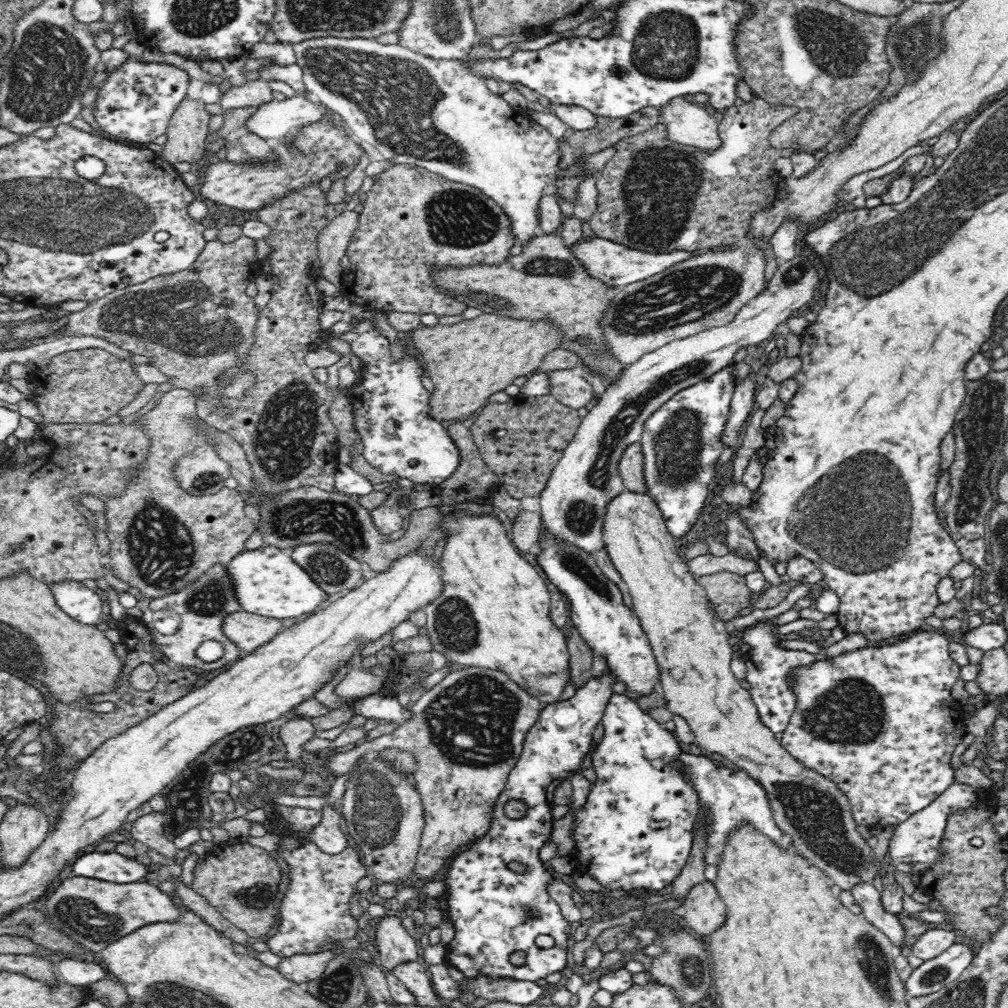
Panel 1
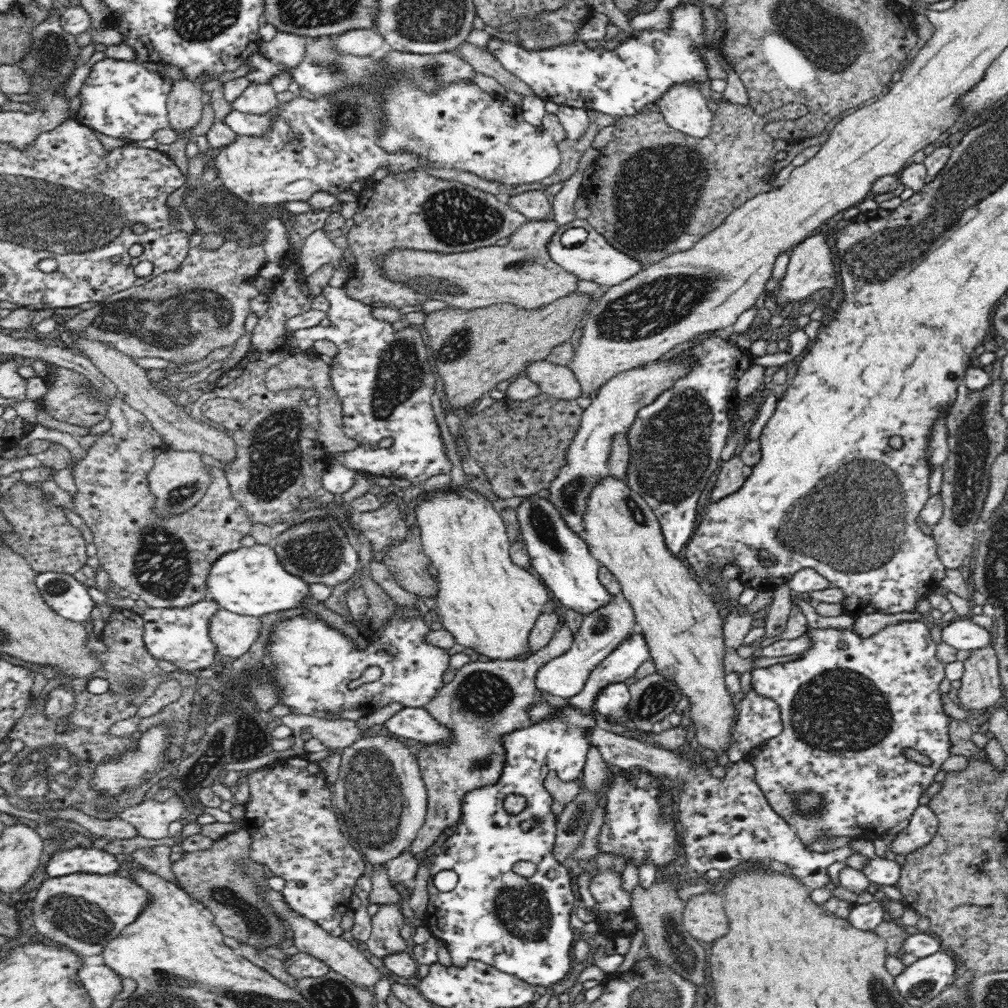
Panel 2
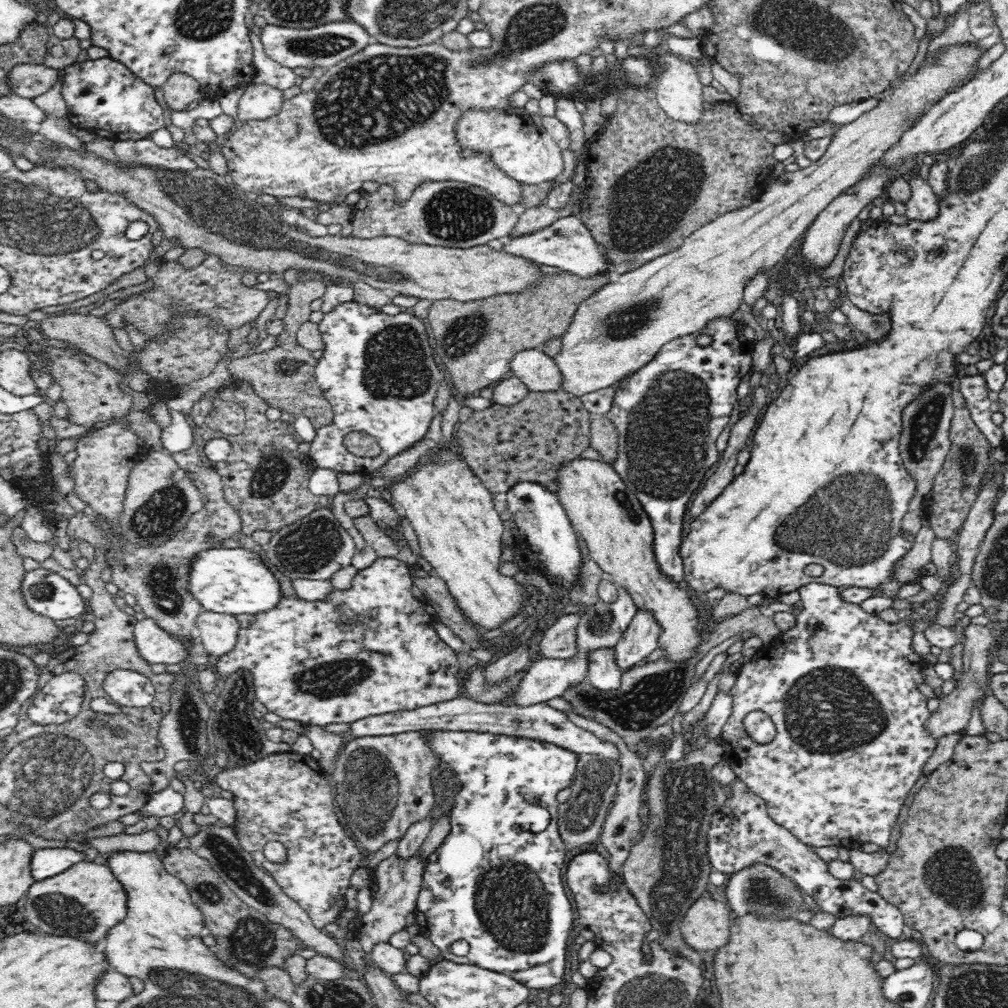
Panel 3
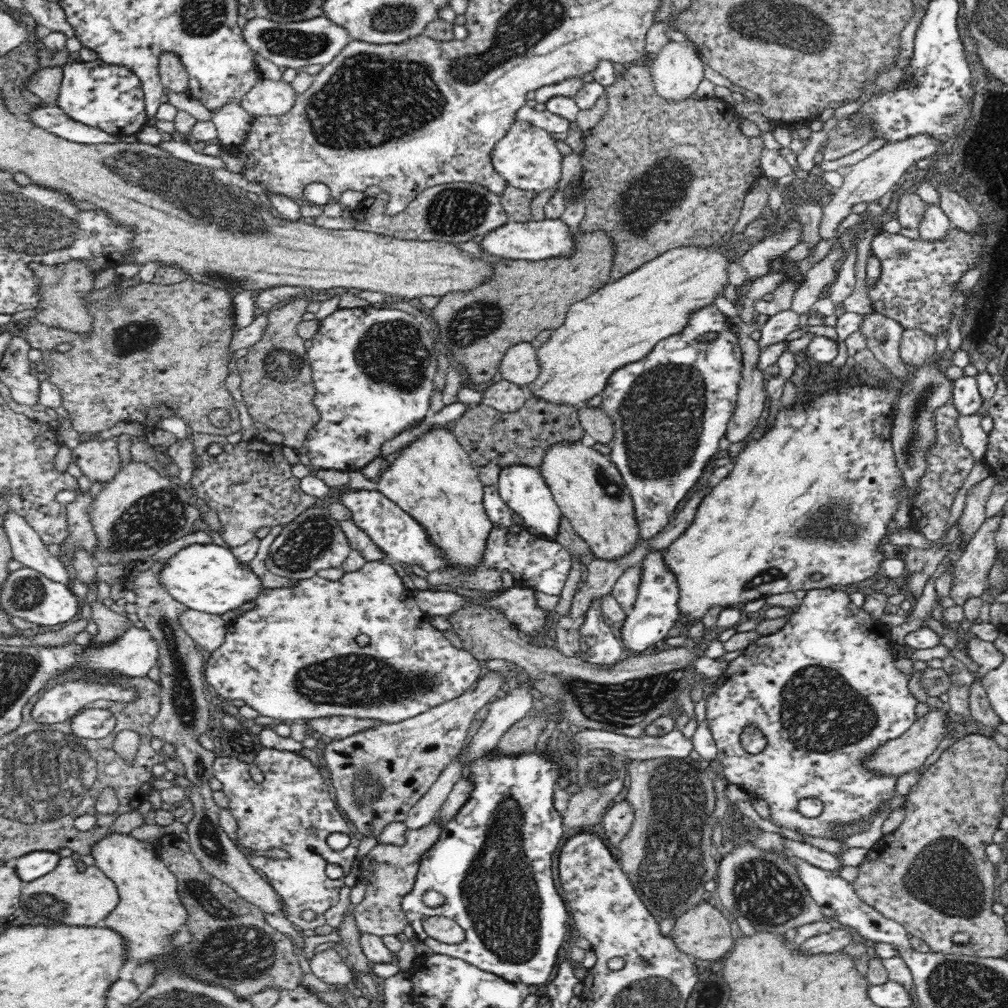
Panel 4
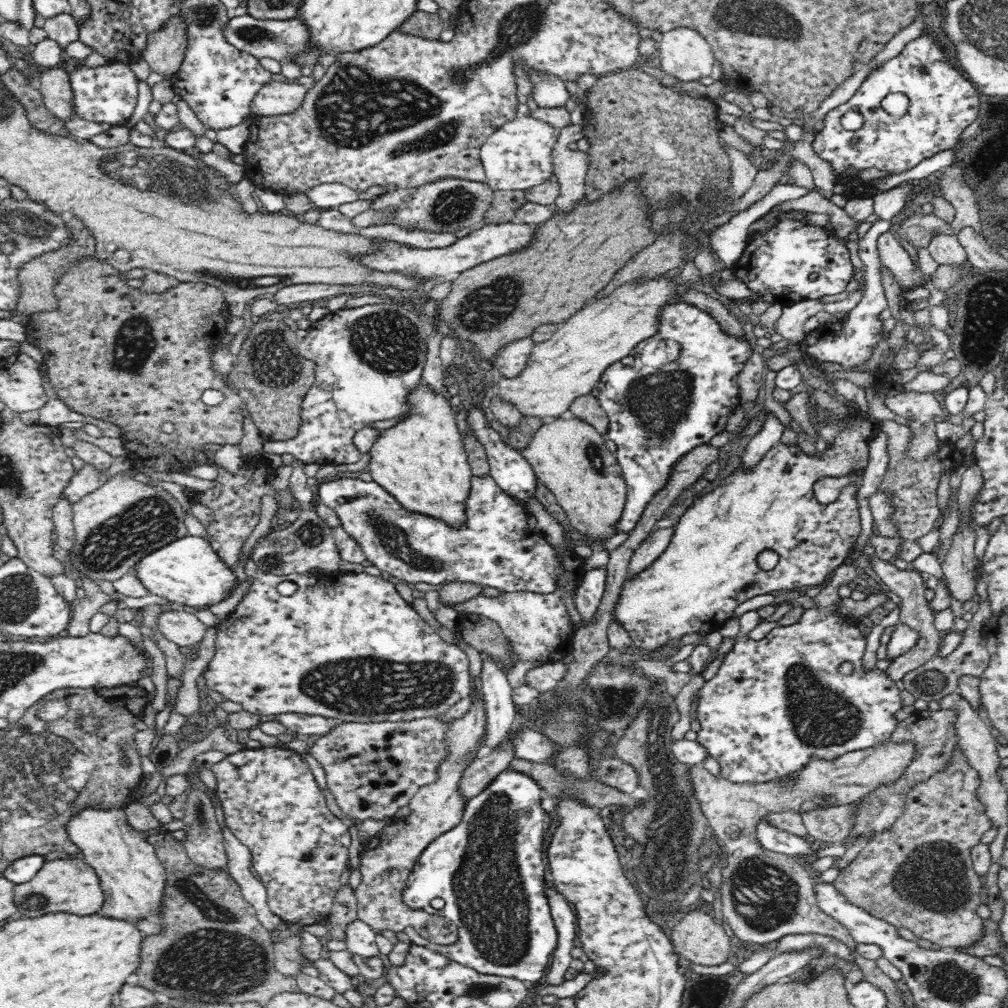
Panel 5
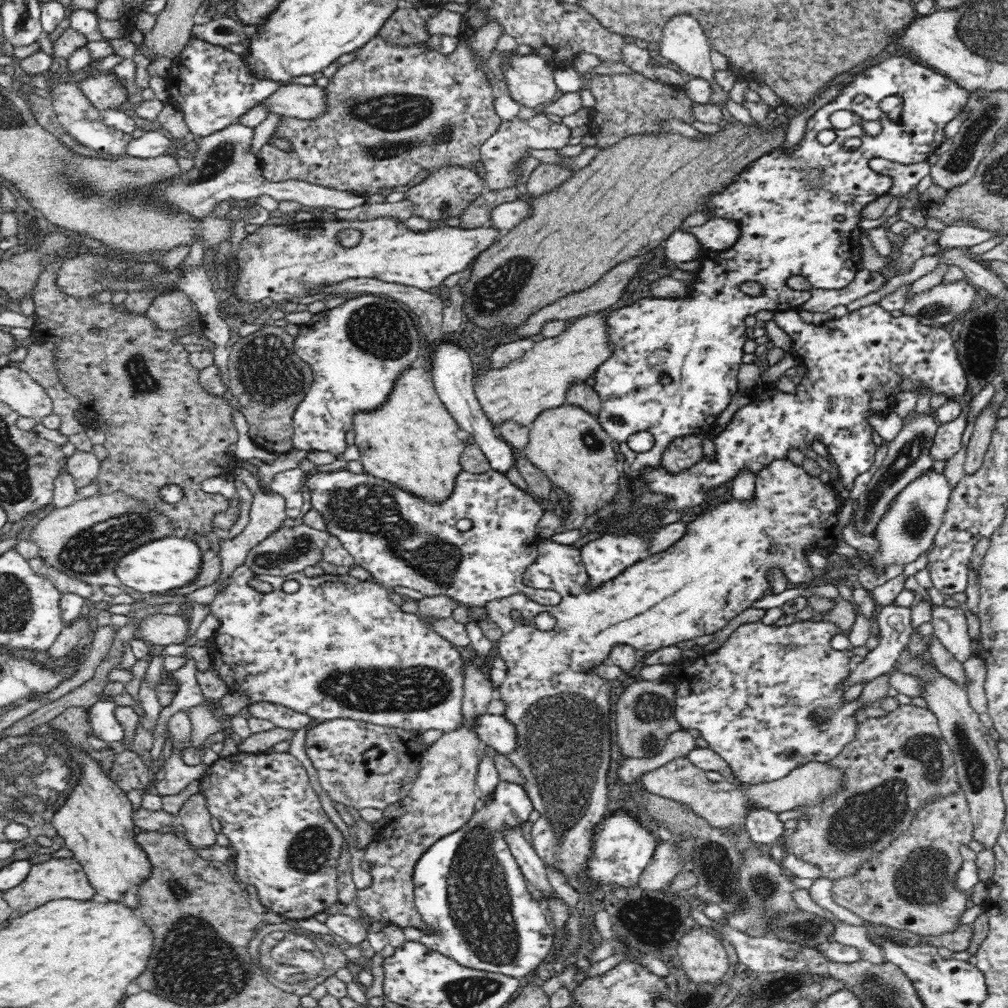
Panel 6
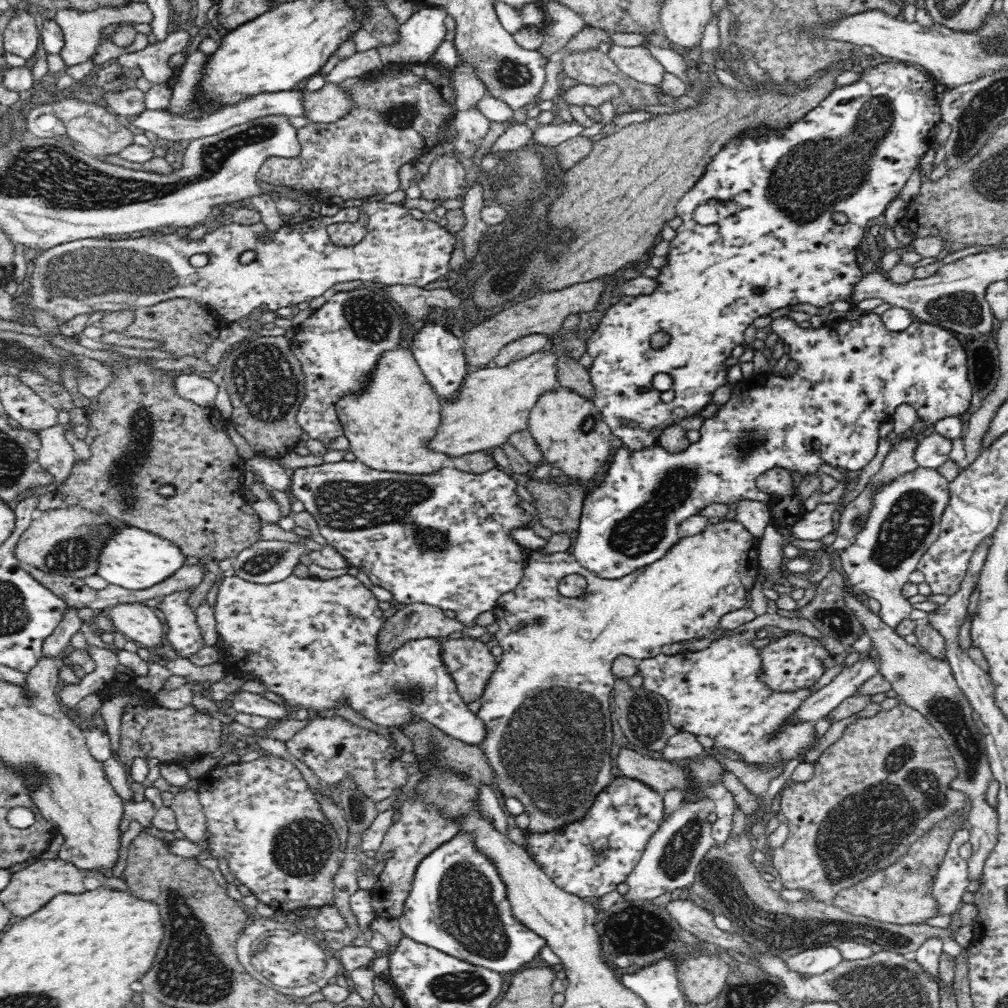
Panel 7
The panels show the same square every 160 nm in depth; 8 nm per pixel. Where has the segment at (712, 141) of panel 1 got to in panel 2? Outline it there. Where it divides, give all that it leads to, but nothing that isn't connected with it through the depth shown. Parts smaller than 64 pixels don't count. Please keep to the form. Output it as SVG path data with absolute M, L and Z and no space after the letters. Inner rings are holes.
M678 82L672 84L654 105L675 130L704 138L709 134L713 122L713 113L706 102L696 83Z

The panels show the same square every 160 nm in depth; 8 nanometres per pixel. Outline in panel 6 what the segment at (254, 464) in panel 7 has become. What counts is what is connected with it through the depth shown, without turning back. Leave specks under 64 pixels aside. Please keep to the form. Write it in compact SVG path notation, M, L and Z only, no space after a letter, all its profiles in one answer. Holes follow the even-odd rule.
M297 467L274 474L272 480L269 482L269 488L274 493L284 497L285 511L288 518L295 519L301 514L300 510L302 504L304 504L302 488L306 474L306 472Z

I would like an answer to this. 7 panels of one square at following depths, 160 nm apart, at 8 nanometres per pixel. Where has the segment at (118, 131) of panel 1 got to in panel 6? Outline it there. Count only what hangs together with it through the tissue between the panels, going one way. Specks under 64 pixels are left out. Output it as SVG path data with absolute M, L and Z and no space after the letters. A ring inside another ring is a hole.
M100 73L95 77L81 77L78 86L84 91L88 100L102 112L109 108L116 108L126 100L124 85L116 83L114 75Z

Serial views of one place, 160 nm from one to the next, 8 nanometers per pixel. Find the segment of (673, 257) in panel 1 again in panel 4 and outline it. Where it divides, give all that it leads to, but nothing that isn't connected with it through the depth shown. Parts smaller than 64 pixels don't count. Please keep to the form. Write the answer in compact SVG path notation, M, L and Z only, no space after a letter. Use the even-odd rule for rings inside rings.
M558 220L542 221L510 221L502 227L496 228L484 235L478 245L484 253L492 257L513 260L547 260L555 257L568 257L575 249L571 230L564 222Z

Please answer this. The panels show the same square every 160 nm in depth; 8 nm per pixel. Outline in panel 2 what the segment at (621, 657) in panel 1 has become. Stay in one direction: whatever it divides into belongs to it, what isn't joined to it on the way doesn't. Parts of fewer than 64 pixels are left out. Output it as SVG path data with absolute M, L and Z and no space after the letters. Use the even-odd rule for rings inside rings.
M537 494L522 497L523 500L514 508L520 525L520 538L526 545L529 564L540 574L553 596L565 609L577 610L583 615L608 604L612 596L598 579L601 564L590 554L585 540L566 524L561 512L548 498Z

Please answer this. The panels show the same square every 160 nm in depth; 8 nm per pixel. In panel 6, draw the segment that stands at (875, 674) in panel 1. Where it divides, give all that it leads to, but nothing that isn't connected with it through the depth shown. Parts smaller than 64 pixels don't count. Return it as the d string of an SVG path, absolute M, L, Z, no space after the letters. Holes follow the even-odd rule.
M760 620L739 626L722 645L710 652L704 652L695 660L674 664L674 668L664 677L664 680L666 680L668 684L671 684L672 688L675 688L674 717L676 717L679 727L684 731L700 731L700 733L702 733L701 738L709 744L709 748L720 755L730 765L735 776L737 776L744 785L755 785L780 780L788 776L789 772L792 772L800 765L814 761L824 762L832 760L846 744L854 740L859 724L854 719L854 712L865 708L856 701L850 702L850 704L844 704L844 702L842 702L842 696L845 690L841 690L839 687L851 672L848 663L850 662L852 652L850 652L851 647L845 651L836 651L832 648L830 639L832 636L836 636L836 634L840 634L840 629L828 621L796 621L790 625L772 627L772 625L766 625Z

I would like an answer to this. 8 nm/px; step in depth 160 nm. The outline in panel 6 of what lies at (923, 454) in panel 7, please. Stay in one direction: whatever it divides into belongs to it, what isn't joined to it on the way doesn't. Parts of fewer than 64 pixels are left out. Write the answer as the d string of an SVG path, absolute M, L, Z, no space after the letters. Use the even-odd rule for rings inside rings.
M968 407L949 423L939 425L934 434L932 446L930 446L930 456L933 462L949 460L961 449L962 432L966 426L966 412L968 412Z

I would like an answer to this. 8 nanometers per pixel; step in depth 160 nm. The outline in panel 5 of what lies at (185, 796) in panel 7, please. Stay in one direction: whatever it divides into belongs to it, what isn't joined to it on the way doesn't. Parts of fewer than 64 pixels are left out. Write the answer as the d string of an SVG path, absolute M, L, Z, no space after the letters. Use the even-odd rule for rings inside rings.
M190 785L188 800L185 802L183 822L186 837L183 839L189 858L204 868L226 869L226 851L223 845L223 831L216 819L210 798Z

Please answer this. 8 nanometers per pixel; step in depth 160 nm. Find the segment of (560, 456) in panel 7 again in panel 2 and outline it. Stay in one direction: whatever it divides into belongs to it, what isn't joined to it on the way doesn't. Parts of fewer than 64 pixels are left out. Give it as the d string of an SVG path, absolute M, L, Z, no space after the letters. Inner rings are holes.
M612 475L600 478L598 484L590 488L586 510L580 518L584 527L583 539L590 554L618 579L621 592L635 612L636 627L645 636L656 669L664 677L672 678L684 696L690 699L691 731L696 731L700 748L721 750L725 754L733 740L730 723L735 705L725 683L723 625L714 607L714 599L708 599L700 584L692 578L693 573L683 557L675 557L668 551L654 511L623 479Z

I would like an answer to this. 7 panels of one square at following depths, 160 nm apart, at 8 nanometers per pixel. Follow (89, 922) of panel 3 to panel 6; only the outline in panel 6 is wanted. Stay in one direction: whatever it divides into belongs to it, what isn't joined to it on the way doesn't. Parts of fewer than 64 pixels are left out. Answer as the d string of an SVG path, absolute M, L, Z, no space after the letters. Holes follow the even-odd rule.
M51 858L43 863L32 865L28 876L3 893L4 900L13 911L26 914L50 900L68 898L70 900L90 900L96 897L94 887L90 884L80 863L71 858Z

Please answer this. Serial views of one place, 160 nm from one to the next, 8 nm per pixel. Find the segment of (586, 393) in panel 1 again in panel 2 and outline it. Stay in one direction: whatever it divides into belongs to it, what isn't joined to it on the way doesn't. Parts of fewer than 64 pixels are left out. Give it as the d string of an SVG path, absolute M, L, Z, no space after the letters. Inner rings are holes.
M530 360L524 368L522 376L538 385L540 392L554 398L572 400L581 396L580 384L574 373L567 366L557 365L544 360Z

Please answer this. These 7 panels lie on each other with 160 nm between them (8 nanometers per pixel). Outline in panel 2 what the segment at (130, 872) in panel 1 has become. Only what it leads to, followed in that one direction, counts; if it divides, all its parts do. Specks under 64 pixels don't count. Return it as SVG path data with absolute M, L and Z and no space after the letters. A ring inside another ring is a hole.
M83 847L59 850L49 857L44 866L44 873L50 878L68 876L74 872L114 874L120 870L120 864L113 854Z

